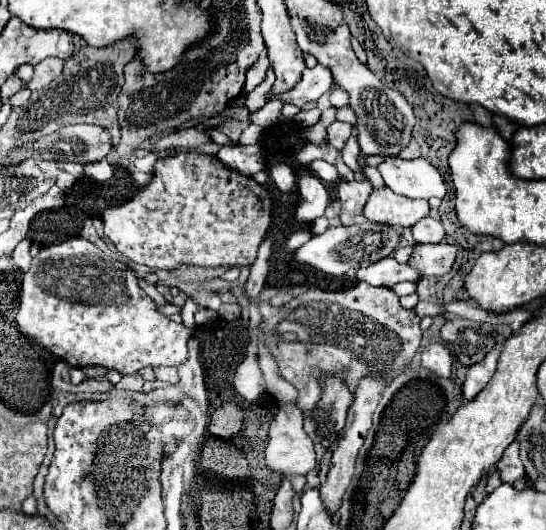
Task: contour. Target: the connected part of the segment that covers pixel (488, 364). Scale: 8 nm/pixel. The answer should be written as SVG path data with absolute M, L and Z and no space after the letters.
M496 344L496 348L486 354L486 358L480 362L480 364L474 364L468 368L468 374L466 374L466 380L462 384L462 396L464 400L472 400L478 396L478 392L490 382L494 370L496 370L496 362L498 362L498 356L500 356L500 344Z

